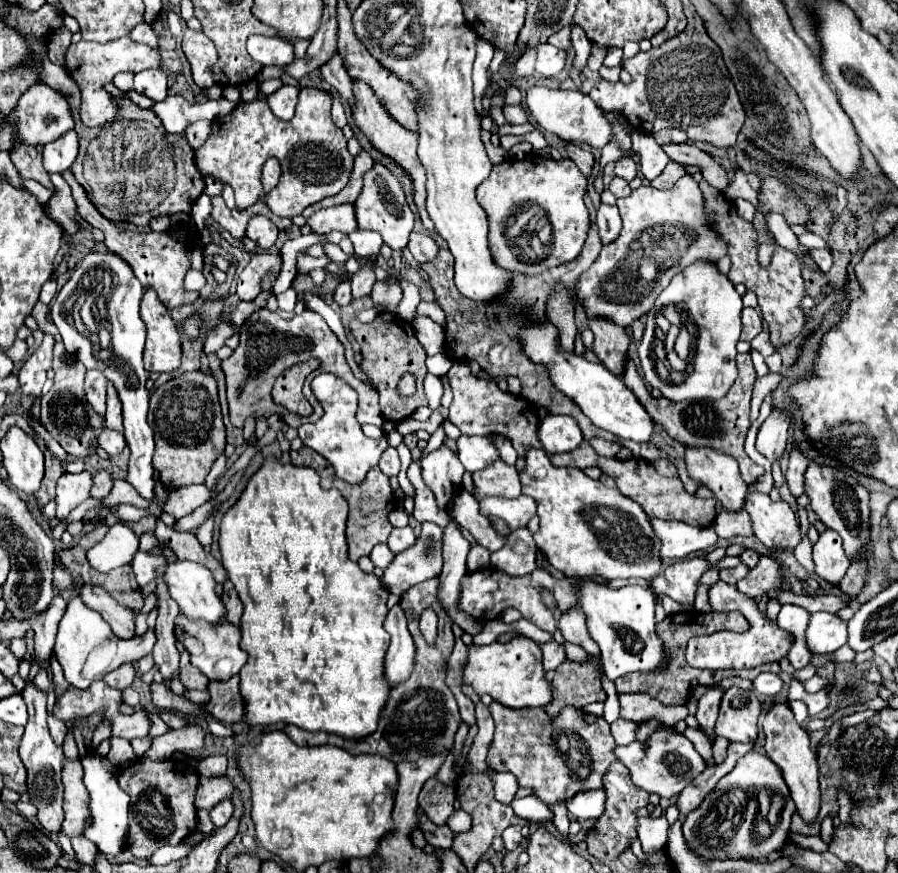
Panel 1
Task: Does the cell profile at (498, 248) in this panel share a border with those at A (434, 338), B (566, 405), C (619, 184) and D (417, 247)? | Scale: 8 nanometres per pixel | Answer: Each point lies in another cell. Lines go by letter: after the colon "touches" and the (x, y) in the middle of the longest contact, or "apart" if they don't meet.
A: apart
B: touches (573, 258)
C: apart
D: apart

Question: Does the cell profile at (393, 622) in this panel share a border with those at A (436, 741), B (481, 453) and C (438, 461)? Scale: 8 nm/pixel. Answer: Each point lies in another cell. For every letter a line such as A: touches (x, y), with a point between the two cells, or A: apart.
A: touches (414, 644)
B: apart
C: apart

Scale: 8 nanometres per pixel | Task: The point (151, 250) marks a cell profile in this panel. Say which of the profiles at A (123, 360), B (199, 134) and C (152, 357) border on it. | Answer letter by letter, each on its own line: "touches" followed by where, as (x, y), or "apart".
A: touches (129, 265)
B: apart
C: touches (158, 297)

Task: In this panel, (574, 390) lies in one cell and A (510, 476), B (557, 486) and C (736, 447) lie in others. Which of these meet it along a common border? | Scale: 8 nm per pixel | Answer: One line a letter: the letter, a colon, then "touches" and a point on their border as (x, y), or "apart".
A: apart
B: apart
C: touches (638, 400)

